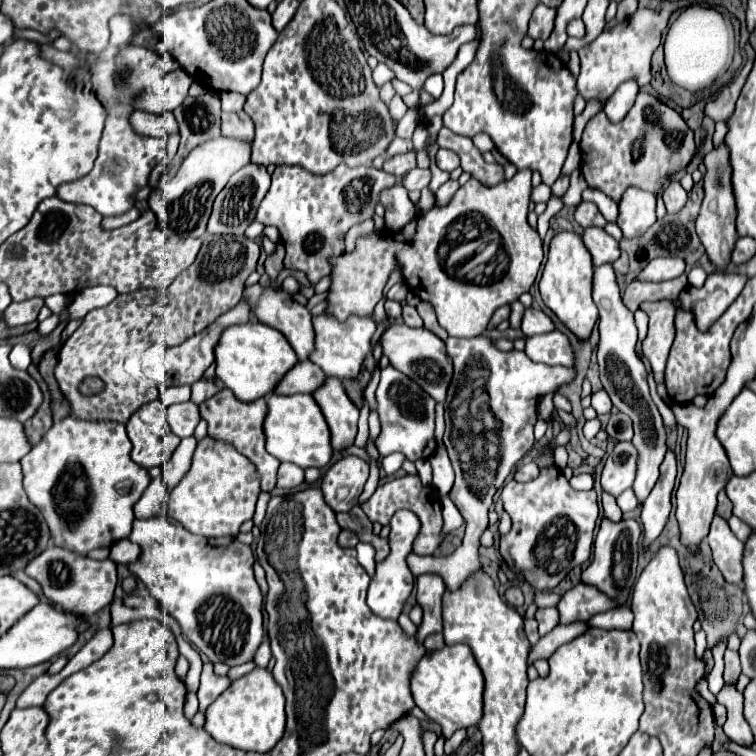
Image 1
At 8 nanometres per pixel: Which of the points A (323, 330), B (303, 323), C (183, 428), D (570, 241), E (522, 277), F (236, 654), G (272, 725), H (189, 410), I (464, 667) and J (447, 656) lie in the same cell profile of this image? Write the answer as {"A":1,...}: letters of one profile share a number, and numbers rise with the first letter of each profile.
{"A":1,"B":2,"C":3,"D":4,"E":5,"F":6,"G":7,"H":3,"I":8,"J":8}

